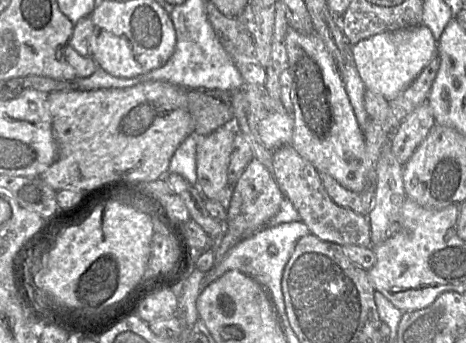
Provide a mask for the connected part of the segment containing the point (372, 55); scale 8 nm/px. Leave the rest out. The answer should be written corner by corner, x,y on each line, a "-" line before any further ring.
424,24
384,32
352,45
351,52
366,89
382,95
388,102
398,97
436,56
438,42

